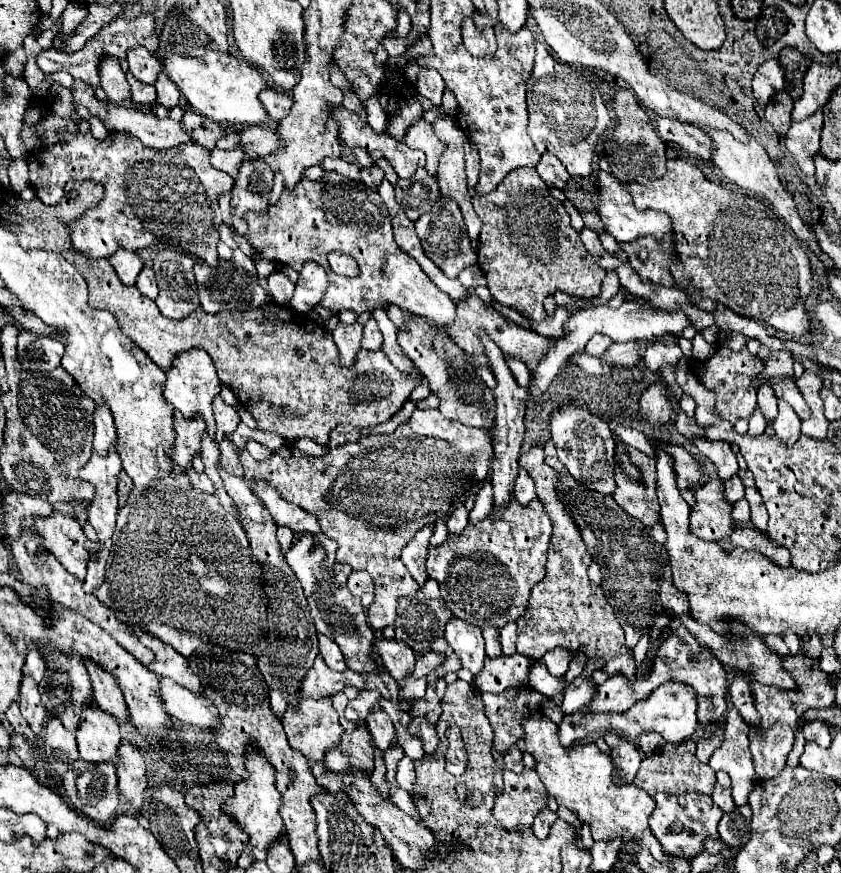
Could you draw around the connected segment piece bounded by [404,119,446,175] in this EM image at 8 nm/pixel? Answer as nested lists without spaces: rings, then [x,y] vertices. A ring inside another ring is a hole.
[[[420,119],[418,123],[414,123],[404,137],[404,143],[412,149],[420,149],[426,153],[426,171],[430,175],[436,175],[438,169],[438,159],[444,153],[444,143],[434,135],[434,127],[430,123],[426,123],[424,119]]]

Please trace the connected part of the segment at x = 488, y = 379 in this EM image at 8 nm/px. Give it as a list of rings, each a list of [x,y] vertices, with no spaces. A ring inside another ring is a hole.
[[[475,365],[474,370],[478,377],[490,388],[496,387],[496,380],[490,368],[481,365]]]

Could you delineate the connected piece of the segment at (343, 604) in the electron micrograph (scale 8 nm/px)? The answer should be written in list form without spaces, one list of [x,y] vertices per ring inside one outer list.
[[[304,533],[304,535],[300,535],[298,539],[292,541],[292,547],[286,553],[286,561],[288,561],[290,569],[294,571],[296,579],[302,583],[304,597],[306,597],[308,607],[310,607],[310,615],[312,615],[312,619],[316,623],[316,631],[322,633],[322,635],[328,635],[332,641],[336,641],[340,645],[348,669],[352,669],[356,673],[362,673],[362,675],[380,673],[386,687],[392,693],[392,701],[398,701],[398,687],[396,687],[392,675],[370,657],[374,631],[368,625],[364,607],[362,607],[360,599],[356,599],[348,589],[342,589],[342,587],[334,585],[334,571],[324,569],[326,551],[324,551],[322,543],[318,539],[314,539],[312,535]]]

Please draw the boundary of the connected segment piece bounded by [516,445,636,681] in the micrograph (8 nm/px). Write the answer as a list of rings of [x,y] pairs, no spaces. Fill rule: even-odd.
[[[532,447],[530,451],[522,453],[518,459],[520,467],[524,467],[530,477],[536,483],[536,493],[540,501],[544,503],[544,509],[548,511],[554,533],[550,537],[548,545],[548,561],[546,561],[546,577],[538,581],[532,587],[526,613],[516,621],[518,625],[518,653],[540,659],[544,653],[556,649],[556,647],[570,647],[574,653],[578,653],[578,647],[586,647],[588,657],[602,657],[606,661],[604,671],[608,677],[612,675],[626,675],[630,681],[636,675],[636,663],[632,649],[624,643],[624,629],[620,627],[618,619],[614,617],[612,605],[606,601],[604,591],[600,585],[594,585],[588,579],[588,565],[592,563],[592,557],[586,551],[586,545],[580,537],[578,527],[574,525],[572,517],[564,509],[564,505],[556,497],[556,483],[560,481],[556,471],[544,463],[544,451],[542,447]]]

